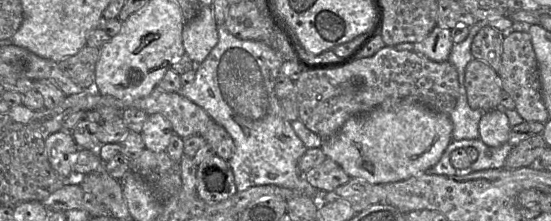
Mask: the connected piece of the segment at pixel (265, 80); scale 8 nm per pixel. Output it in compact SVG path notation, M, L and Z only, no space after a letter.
M224 24L217 25L217 32L218 43L199 65L191 86L181 87L179 93L200 106L231 135L235 151L228 163L234 173L237 191L261 185L292 189L312 188L298 168L298 161L308 148L294 132L274 92L283 59L276 50L263 42L242 40L233 36Z

